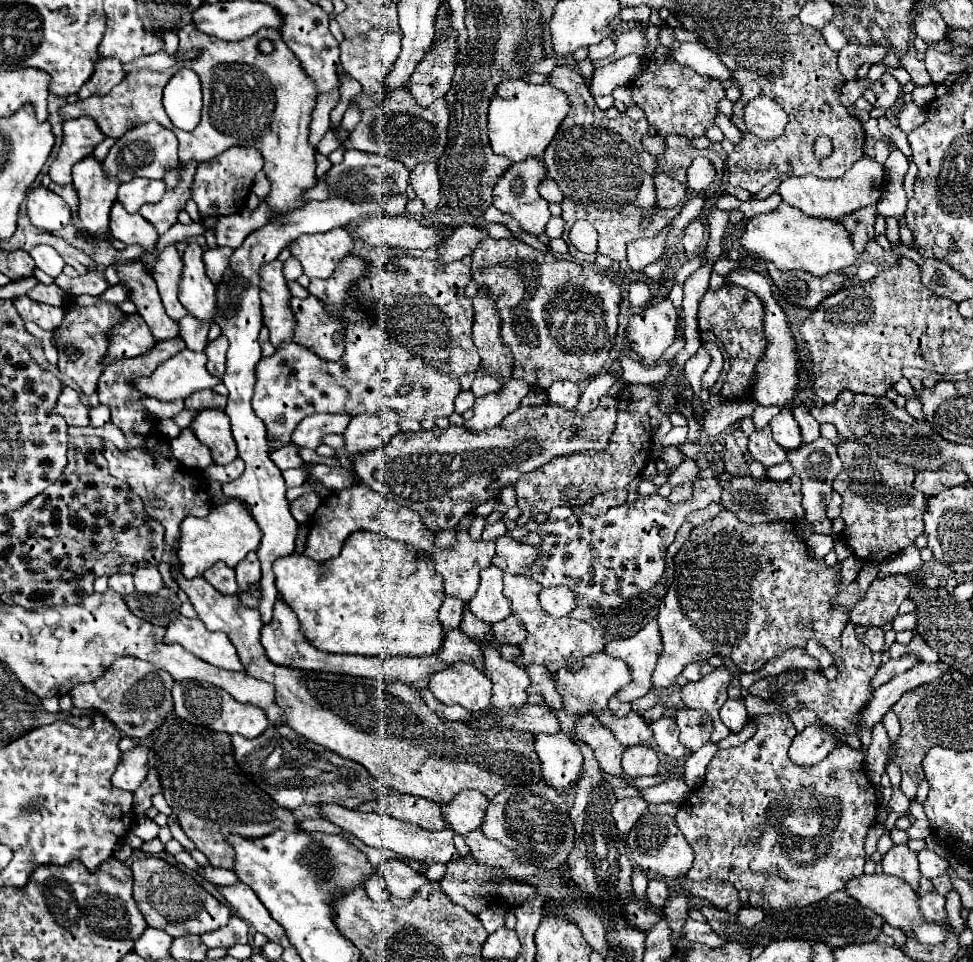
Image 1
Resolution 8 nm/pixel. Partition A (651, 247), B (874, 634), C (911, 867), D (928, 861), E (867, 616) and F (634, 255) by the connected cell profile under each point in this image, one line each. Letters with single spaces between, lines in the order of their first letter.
A F
B
C
D
E

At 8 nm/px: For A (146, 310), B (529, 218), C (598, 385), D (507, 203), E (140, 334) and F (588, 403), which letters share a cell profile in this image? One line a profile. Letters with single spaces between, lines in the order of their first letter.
A
B D
C F
E

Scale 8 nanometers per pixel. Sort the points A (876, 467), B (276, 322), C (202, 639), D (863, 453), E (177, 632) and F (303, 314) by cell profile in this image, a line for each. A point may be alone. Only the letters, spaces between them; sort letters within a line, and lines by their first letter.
A D
B
C E
F

